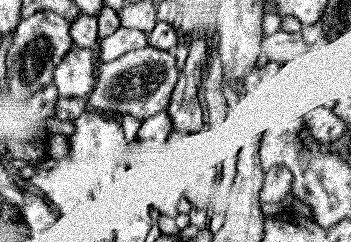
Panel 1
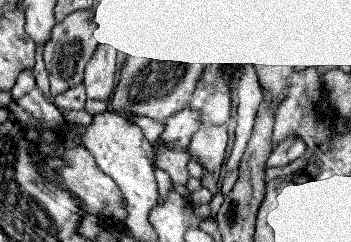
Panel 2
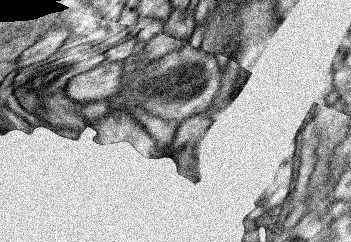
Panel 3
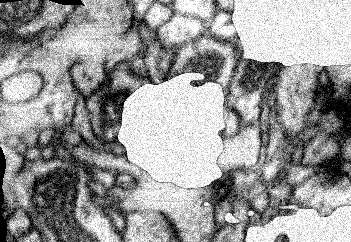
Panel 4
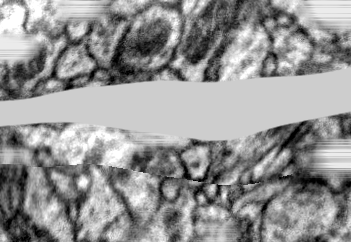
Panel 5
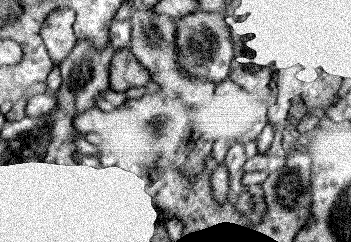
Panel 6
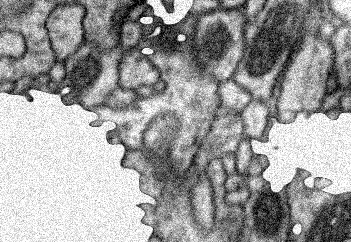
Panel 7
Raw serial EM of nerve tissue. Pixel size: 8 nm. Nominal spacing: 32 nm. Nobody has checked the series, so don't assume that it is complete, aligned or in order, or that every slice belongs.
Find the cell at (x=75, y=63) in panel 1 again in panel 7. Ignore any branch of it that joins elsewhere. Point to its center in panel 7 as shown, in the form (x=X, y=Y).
(x=136, y=72)

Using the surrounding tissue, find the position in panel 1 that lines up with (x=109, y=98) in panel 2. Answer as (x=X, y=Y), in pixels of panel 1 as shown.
(x=91, y=94)

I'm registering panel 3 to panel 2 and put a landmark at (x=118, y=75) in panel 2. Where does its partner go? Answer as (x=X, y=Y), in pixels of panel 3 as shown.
(x=127, y=78)

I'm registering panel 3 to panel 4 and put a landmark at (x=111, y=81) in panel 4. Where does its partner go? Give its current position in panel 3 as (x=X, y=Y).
(x=57, y=59)

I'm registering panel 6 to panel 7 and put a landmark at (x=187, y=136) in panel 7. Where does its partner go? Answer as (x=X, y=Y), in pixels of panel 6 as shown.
(x=182, y=138)

